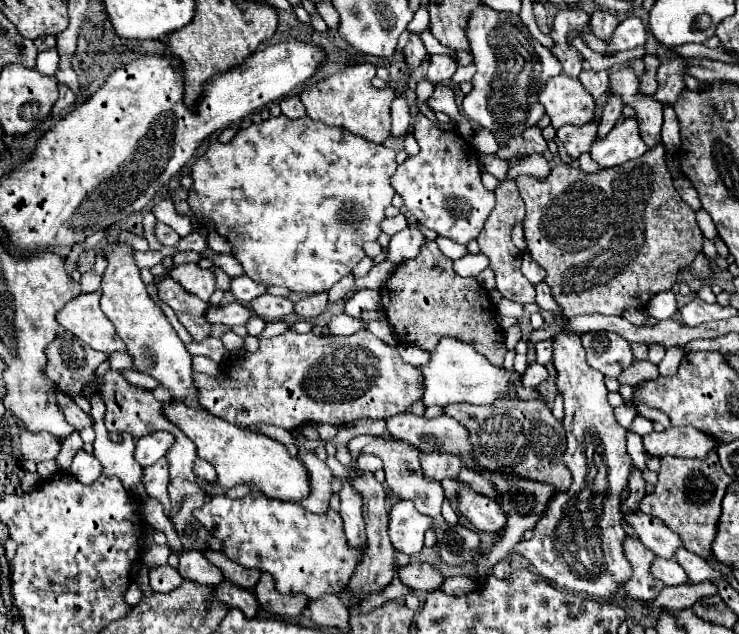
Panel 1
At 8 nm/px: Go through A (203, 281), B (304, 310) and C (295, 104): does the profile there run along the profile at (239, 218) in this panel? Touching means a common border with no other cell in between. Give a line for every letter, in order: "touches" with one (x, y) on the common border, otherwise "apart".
A: apart
B: touches (318, 292)
C: touches (291, 118)

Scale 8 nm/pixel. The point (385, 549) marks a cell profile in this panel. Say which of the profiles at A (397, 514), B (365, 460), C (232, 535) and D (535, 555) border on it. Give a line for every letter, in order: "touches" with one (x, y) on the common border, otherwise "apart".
A: touches (388, 531)
B: touches (360, 467)
C: touches (355, 566)
D: apart

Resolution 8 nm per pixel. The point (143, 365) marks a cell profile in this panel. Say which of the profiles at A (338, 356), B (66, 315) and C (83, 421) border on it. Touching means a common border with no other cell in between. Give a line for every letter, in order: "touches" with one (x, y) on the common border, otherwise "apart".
A: touches (195, 384)
B: touches (111, 322)
C: apart

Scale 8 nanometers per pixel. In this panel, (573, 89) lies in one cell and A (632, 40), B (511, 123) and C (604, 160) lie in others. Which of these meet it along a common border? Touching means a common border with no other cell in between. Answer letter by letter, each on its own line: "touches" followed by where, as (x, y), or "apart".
A: apart
B: touches (537, 96)
C: apart

